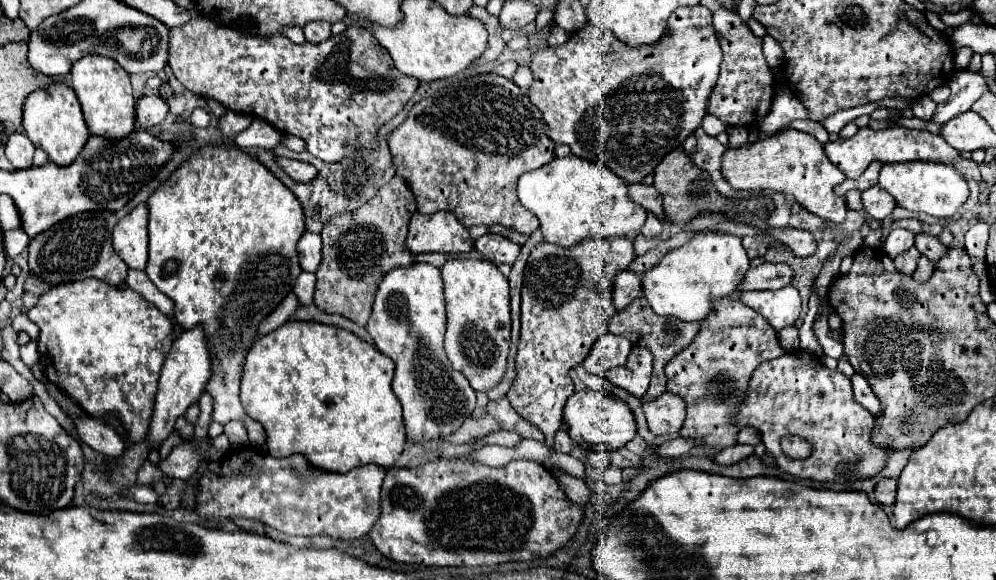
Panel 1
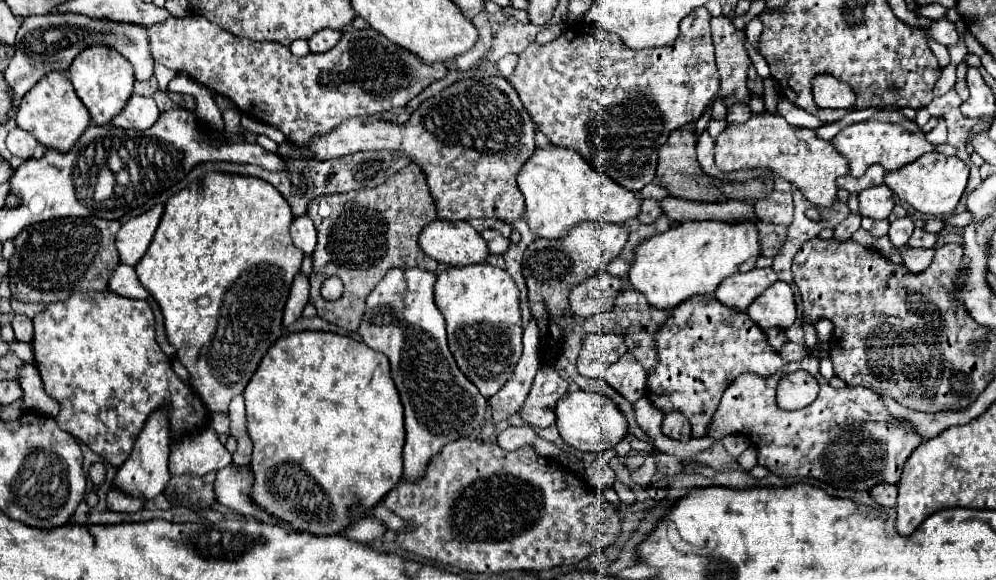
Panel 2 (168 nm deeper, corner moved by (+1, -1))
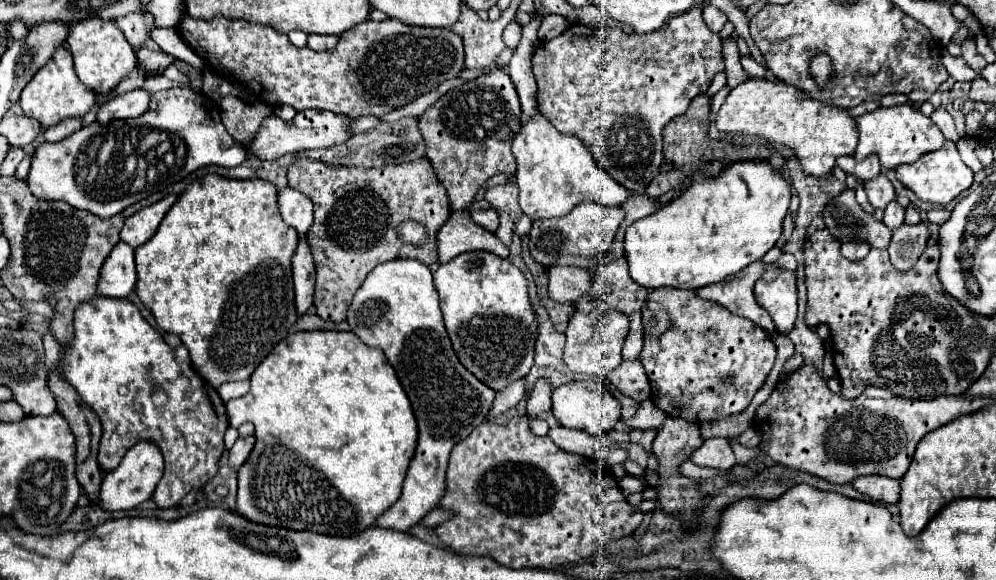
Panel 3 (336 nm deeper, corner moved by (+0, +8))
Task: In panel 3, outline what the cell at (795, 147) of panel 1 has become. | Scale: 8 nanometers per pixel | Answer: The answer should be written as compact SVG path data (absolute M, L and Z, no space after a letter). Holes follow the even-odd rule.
M752 78L736 86L724 100L714 122L724 134L760 136L768 142L792 148L804 172L818 180L824 180L830 174L840 156L854 154L858 144L856 122L846 110L824 106L814 100L806 102L806 96L802 96L800 90L766 78Z

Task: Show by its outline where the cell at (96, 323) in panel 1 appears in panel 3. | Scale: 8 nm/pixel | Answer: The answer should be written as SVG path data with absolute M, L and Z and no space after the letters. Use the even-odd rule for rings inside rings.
M94 296L92 300L80 302L74 310L74 334L68 342L60 344L52 332L44 334L44 358L46 372L64 372L66 382L78 392L84 404L88 404L102 422L100 438L100 458L98 464L102 472L108 472L120 464L124 454L134 446L134 442L146 438L154 440L164 454L166 470L154 490L154 500L160 508L176 506L182 496L192 488L206 484L218 470L218 458L224 452L224 432L228 428L228 416L218 392L202 380L190 362L188 350L184 346L172 350L164 338L142 318L136 304L126 298L106 298Z

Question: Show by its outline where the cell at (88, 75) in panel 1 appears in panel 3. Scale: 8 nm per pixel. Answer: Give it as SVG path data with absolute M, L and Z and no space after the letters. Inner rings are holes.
M84 20L74 24L68 36L68 48L74 56L74 70L84 86L90 86L98 96L108 96L116 90L122 78L136 68L134 48L128 44L116 22L112 20Z

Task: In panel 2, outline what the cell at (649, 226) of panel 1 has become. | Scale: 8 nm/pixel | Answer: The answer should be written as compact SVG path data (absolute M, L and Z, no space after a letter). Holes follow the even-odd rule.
M643 199L641 201L641 213L637 217L641 223L653 223L659 215L661 215L659 201L655 201L655 199Z

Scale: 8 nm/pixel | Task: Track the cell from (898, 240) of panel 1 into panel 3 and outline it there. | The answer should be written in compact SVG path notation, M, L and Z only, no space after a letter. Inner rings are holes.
M892 200L888 206L886 206L886 210L884 210L884 224L890 228L890 230L896 230L896 228L900 228L902 224L904 224L904 208L902 206L898 206L898 202L896 200Z

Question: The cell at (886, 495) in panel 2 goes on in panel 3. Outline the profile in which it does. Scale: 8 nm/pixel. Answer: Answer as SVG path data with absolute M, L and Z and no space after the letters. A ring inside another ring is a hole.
M860 476L852 482L852 486L858 492L870 496L874 502L896 504L900 498L900 482L886 476Z

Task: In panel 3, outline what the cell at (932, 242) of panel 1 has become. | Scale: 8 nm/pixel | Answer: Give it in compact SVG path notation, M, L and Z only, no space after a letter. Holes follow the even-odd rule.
M924 222L916 226L900 226L896 232L892 232L892 244L888 246L890 252L890 262L898 270L910 270L920 254L926 248L926 240L930 238L928 228Z

